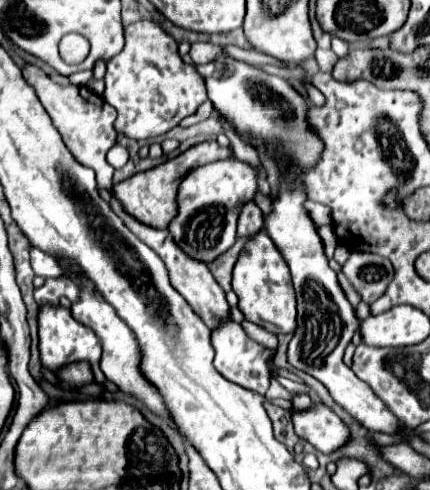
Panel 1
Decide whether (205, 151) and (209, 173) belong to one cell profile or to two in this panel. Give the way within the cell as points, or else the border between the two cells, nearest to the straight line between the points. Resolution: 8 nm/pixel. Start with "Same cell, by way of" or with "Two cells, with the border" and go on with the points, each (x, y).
Two cells, with the border (167, 229), (168, 224), (177, 214), (176, 198), (180, 182), (198, 166), (234, 156)

